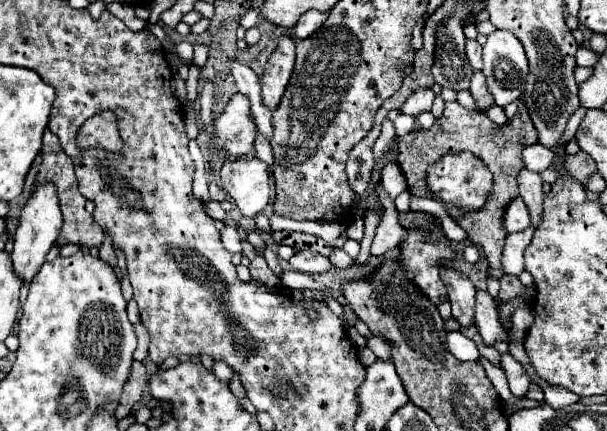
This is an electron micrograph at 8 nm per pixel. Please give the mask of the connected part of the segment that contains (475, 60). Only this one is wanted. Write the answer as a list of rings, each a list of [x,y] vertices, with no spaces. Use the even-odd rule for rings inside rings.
[[[467,40],[467,60],[473,66],[473,70],[481,70],[483,68],[483,60],[481,60],[481,46],[477,40]]]

